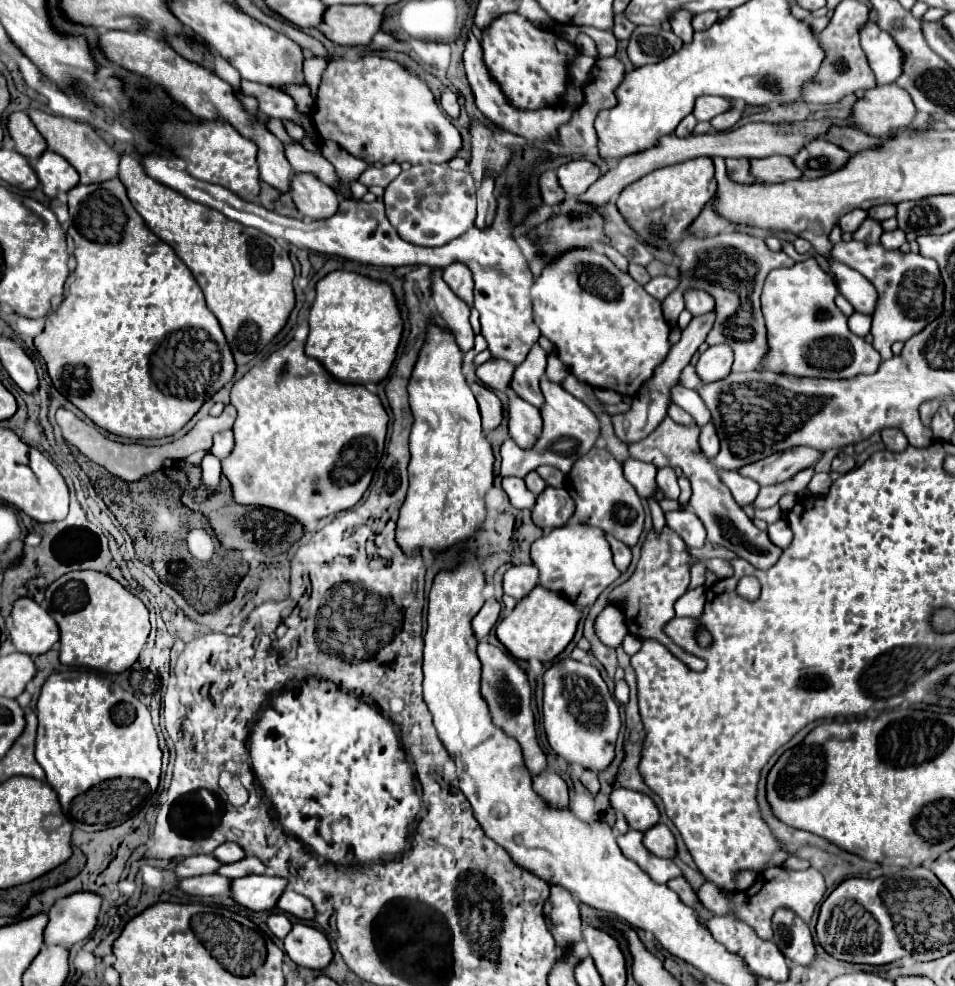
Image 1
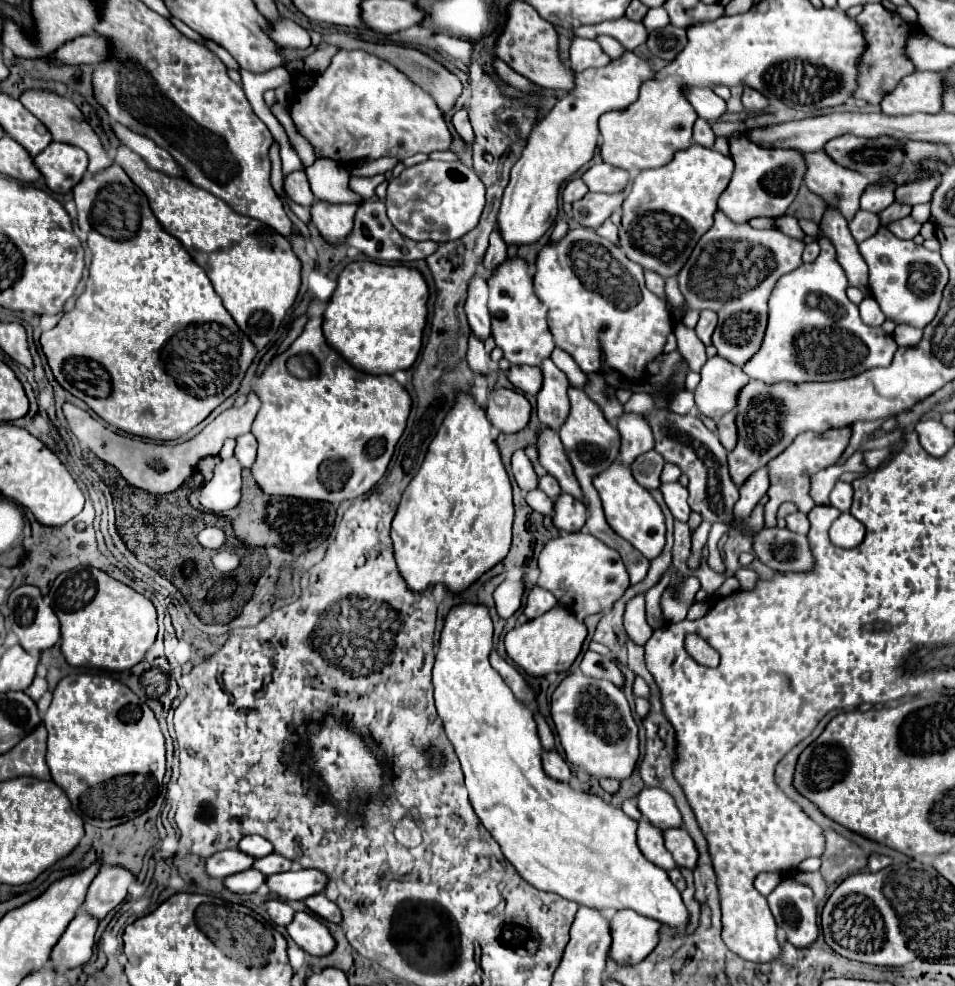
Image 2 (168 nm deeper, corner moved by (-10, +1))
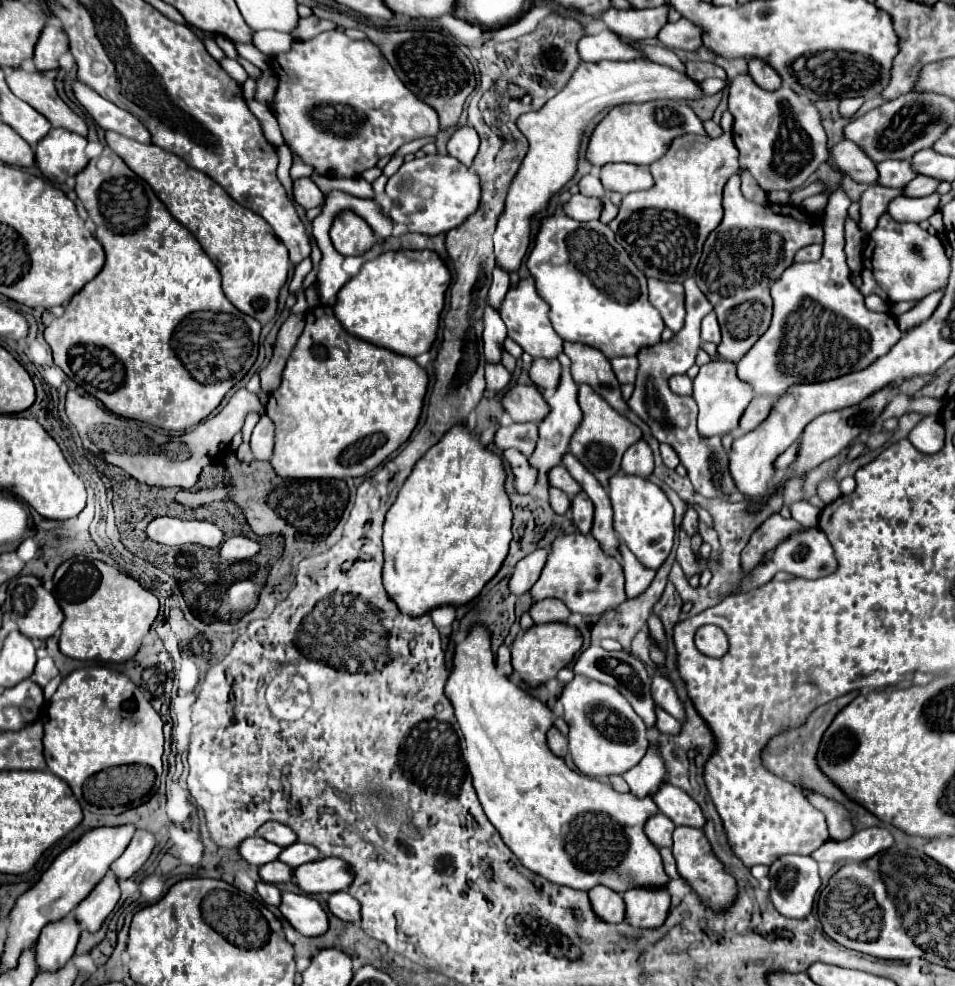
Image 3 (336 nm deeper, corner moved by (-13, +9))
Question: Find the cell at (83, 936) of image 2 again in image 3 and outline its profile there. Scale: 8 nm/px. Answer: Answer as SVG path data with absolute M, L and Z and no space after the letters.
M109 871L97 885L95 889L75 907L73 915L77 915L77 921L81 923L81 927L85 927L87 931L97 931L101 927L101 923L105 921L105 917L113 911L113 907L119 901L119 881L117 877Z

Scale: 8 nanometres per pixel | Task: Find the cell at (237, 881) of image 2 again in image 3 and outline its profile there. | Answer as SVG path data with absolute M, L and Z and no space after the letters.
M273 861L273 863L261 865L259 875L263 881L269 881L269 883L287 883L295 877L295 871L293 871L293 867L285 865L281 861Z

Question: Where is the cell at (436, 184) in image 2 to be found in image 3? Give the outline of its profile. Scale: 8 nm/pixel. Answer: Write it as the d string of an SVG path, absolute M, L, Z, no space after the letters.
M425 155L403 163L399 171L389 177L385 193L391 197L389 215L395 223L403 223L413 233L437 235L461 225L477 211L481 187L477 173L451 155Z

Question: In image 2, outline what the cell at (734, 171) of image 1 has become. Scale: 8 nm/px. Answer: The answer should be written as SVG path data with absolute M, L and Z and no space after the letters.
M738 137L730 141L730 157L734 161L734 173L718 199L718 209L724 211L724 215L734 223L748 223L754 217L782 217L788 205L794 201L798 187L802 185L802 175L806 171L802 155L796 151L760 149L748 139Z

